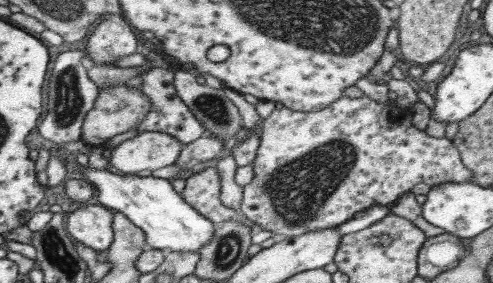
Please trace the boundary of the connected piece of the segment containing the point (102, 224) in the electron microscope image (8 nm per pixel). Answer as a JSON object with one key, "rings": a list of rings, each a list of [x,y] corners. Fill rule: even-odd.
{"rings":[[[85,205],[67,214],[65,231],[75,241],[99,252],[113,239],[112,211],[100,205]]]}

